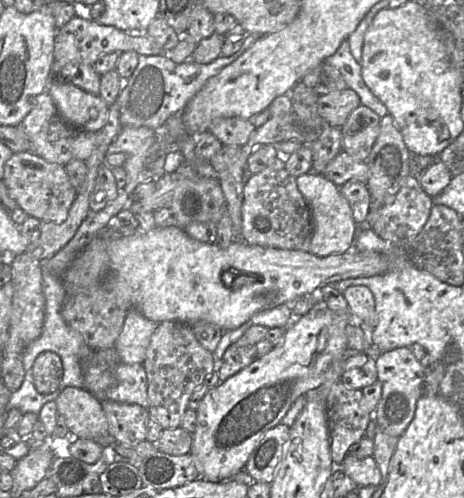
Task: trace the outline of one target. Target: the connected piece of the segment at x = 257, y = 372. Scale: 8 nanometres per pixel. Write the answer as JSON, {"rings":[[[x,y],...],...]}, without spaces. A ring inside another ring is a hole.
{"rings":[[[321,301],[304,316],[294,318],[295,320],[286,328],[282,344],[275,346],[266,355],[256,358],[250,365],[224,382],[209,387],[200,401],[196,409],[196,428],[192,434],[190,451],[200,478],[211,482],[226,481],[244,470],[251,452],[265,432],[280,423],[299,396],[320,386],[324,382],[324,373],[332,359],[348,349],[346,327],[354,321],[350,311],[334,312]]]}

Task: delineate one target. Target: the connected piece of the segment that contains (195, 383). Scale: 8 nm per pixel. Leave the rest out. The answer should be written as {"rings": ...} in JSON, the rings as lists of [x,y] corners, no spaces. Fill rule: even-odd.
{"rings":[[[177,321],[159,323],[151,336],[142,364],[147,374],[149,415],[163,429],[181,426],[192,393],[203,385],[206,376],[216,369],[213,353],[198,342],[192,326]]]}

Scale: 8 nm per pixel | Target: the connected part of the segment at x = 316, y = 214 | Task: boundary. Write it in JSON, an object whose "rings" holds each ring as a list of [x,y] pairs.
{"rings":[[[310,172],[296,178],[297,187],[300,193],[307,201],[312,214],[313,220],[313,236],[311,239],[309,252],[320,257],[329,255],[343,254],[354,249],[354,236],[356,231],[356,223],[353,218],[352,210],[349,202],[341,194],[340,187],[336,186],[332,181],[326,179],[322,174]]]}

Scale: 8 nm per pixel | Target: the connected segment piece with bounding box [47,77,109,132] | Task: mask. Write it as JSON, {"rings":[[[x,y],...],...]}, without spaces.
{"rings":[[[50,77],[47,88],[60,115],[86,131],[97,132],[108,120],[109,105],[99,96]]]}

